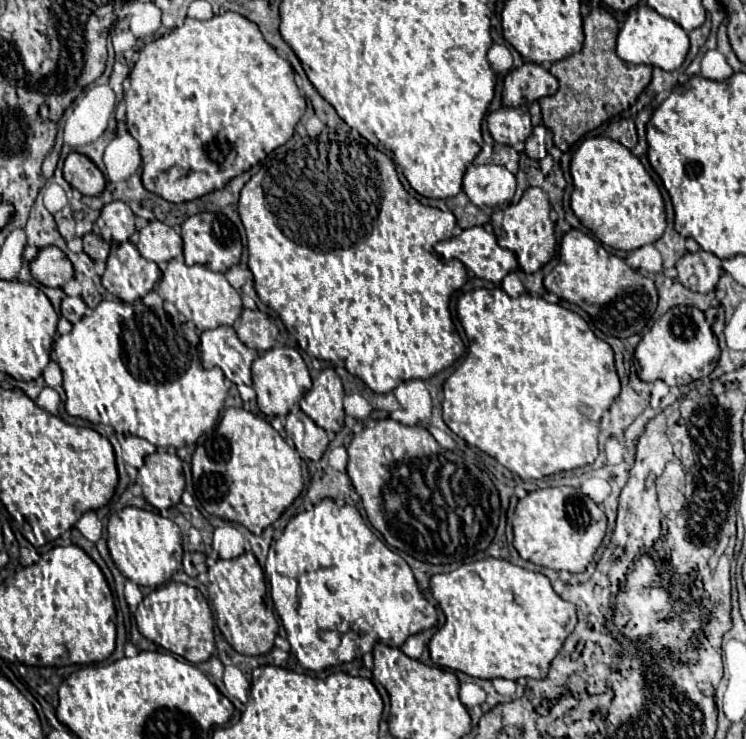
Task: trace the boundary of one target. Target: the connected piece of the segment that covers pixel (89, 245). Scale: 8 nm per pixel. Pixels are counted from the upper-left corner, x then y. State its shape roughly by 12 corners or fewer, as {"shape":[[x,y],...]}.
{"shape":[[98,234],[84,236],[84,252],[92,260],[106,261],[110,250]]}

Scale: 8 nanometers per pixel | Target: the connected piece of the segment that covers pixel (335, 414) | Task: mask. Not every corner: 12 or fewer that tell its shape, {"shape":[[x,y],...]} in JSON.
{"shape":[[326,368],[300,408],[326,432],[344,426],[342,382]]}

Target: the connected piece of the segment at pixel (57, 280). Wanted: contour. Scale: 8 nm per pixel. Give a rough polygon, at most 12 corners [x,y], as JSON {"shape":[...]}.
{"shape":[[56,246],[30,262],[36,282],[62,288],[74,278],[72,262]]}

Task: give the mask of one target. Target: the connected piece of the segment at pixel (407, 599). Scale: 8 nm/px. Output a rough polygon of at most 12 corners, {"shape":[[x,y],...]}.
{"shape":[[354,506],[294,516],[264,568],[320,672],[436,624]]}

